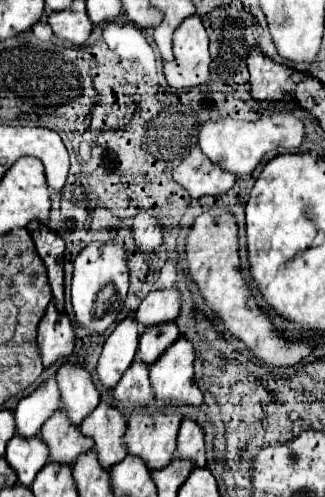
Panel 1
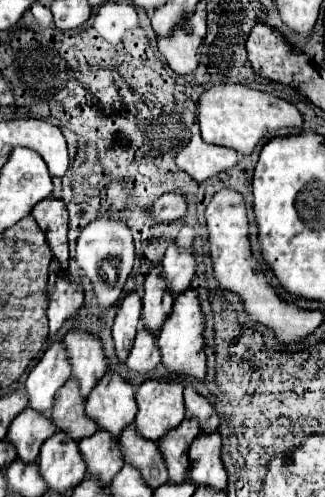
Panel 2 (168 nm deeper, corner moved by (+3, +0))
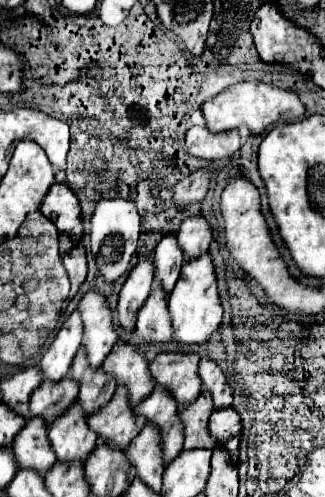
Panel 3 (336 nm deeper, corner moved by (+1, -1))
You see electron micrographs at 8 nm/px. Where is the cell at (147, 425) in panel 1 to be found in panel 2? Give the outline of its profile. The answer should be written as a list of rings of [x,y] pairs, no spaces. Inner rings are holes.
[[[149,380],[137,388],[137,434],[151,442],[159,442],[169,430],[177,428],[185,418],[183,386],[177,382]]]

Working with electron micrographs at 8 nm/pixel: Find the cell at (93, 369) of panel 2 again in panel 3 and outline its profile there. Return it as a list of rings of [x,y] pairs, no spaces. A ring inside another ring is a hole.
[[[87,291],[79,303],[79,311],[83,317],[83,349],[87,351],[89,363],[93,369],[101,367],[103,359],[109,355],[117,341],[111,307],[99,291]]]

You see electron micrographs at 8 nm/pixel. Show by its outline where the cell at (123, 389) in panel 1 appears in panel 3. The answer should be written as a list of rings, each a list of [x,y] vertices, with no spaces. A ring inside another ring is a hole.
[[[159,285],[151,291],[147,301],[137,313],[135,333],[141,343],[169,343],[171,341],[171,315],[167,311],[167,295],[159,291]]]

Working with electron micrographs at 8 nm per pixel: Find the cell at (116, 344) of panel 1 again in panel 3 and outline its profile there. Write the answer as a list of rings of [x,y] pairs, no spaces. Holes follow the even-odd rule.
[[[141,257],[139,263],[131,269],[119,295],[117,311],[119,311],[119,323],[123,329],[127,331],[135,329],[137,311],[143,307],[145,299],[151,293],[153,277],[155,277],[155,265],[151,263],[149,257]]]

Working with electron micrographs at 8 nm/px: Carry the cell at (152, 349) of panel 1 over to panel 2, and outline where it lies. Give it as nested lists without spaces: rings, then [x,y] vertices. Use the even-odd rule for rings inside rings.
[[[153,268],[145,280],[145,294],[143,294],[143,326],[159,334],[165,320],[169,318],[173,308],[173,296],[165,290],[165,284],[159,276],[159,268]]]

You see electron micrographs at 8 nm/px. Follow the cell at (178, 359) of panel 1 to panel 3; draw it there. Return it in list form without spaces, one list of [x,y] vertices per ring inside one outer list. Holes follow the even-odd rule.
[[[209,253],[203,255],[203,259],[185,261],[179,275],[179,283],[173,287],[169,295],[169,311],[173,317],[173,339],[177,339],[177,343],[181,345],[201,345],[221,325],[223,307],[217,289],[215,265]]]

